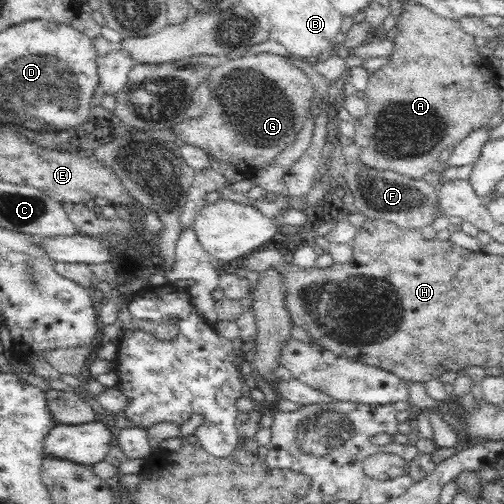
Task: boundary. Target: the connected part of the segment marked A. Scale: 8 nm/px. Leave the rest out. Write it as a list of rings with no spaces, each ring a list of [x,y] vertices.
[[[402,2],[402,11],[399,16],[396,16],[396,26],[393,27],[396,31],[396,36],[392,41],[394,48],[387,57],[387,62],[374,72],[369,73],[368,86],[363,90],[364,101],[367,104],[366,116],[354,121],[355,136],[354,142],[360,147],[359,159],[374,169],[393,170],[403,174],[405,177],[420,180],[428,172],[432,172],[432,168],[437,165],[436,159],[444,150],[454,148],[459,142],[462,142],[474,130],[488,125],[492,116],[497,113],[499,106],[503,103],[499,95],[498,80],[500,73],[492,65],[490,58],[486,58],[479,54],[479,48],[475,44],[475,36],[468,34],[462,30],[460,23],[452,18],[442,18],[434,14],[429,8],[418,4],[417,2]]]

